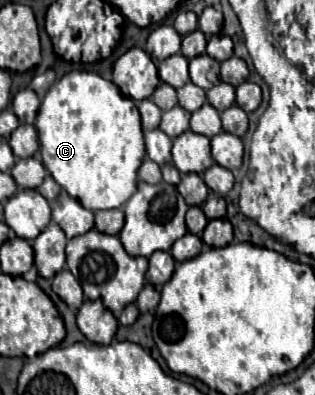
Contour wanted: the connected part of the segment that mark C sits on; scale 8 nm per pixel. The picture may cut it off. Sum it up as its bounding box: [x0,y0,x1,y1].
[34,71,144,211]

